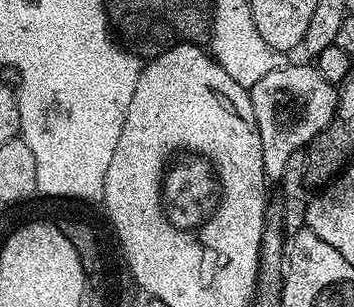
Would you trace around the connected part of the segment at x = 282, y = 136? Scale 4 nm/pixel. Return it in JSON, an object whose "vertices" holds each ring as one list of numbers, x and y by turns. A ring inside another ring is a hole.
{"vertices":[[282,65,263,77,259,85,248,92,261,159,269,173,284,172,287,159,312,142,334,115,334,84,328,83,312,66,300,66]]}

